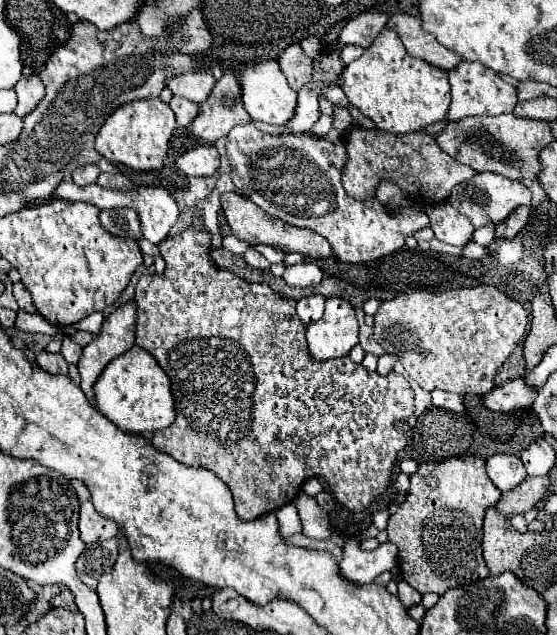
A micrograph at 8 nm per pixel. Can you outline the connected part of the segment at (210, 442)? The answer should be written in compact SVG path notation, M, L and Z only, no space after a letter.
M185 229L185 231L177 233L175 237L167 237L159 245L159 253L167 263L165 271L159 275L157 273L143 275L135 285L135 301L139 307L135 343L139 347L143 347L145 351L149 351L159 361L161 369L169 375L171 393L175 397L175 413L177 413L175 421L167 429L161 429L153 435L153 441L151 441L153 447L173 455L177 461L181 461L185 465L205 467L205 469L213 471L217 477L221 477L233 493L237 515L245 521L251 521L259 515L277 511L285 503L293 502L297 493L301 491L303 483L309 477L323 477L329 483L335 499L341 505L345 505L351 511L363 511L373 499L385 495L391 487L391 475L393 475L393 465L395 465L397 453L403 451L407 445L407 437L395 427L395 423L401 419L409 419L413 415L413 411L415 411L413 389L409 387L409 383L403 375L397 375L391 371L387 377L381 377L377 373L365 371L363 365L353 363L349 357L329 359L329 361L319 361L319 363L313 361L309 355L309 349L307 349L307 341L305 341L305 325L301 323L301 319L297 319L295 309L291 305L287 305L287 301L281 295L271 291L269 285L249 283L229 271L217 269L217 265L213 265L213 261L209 259L209 249L211 249L209 233L201 233L197 229Z

